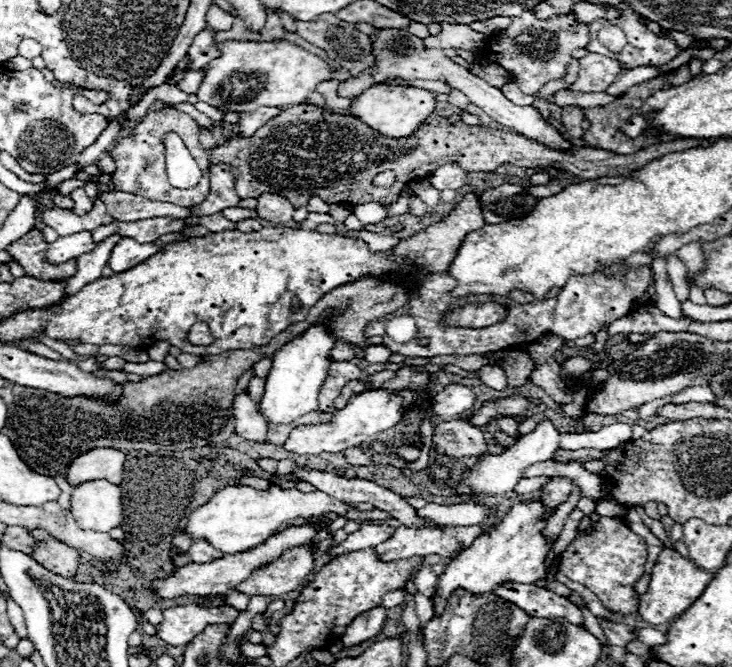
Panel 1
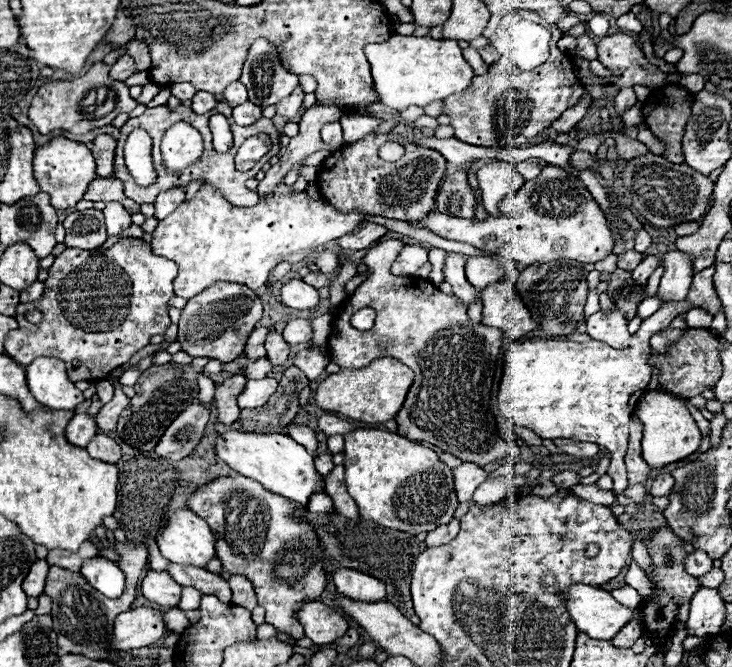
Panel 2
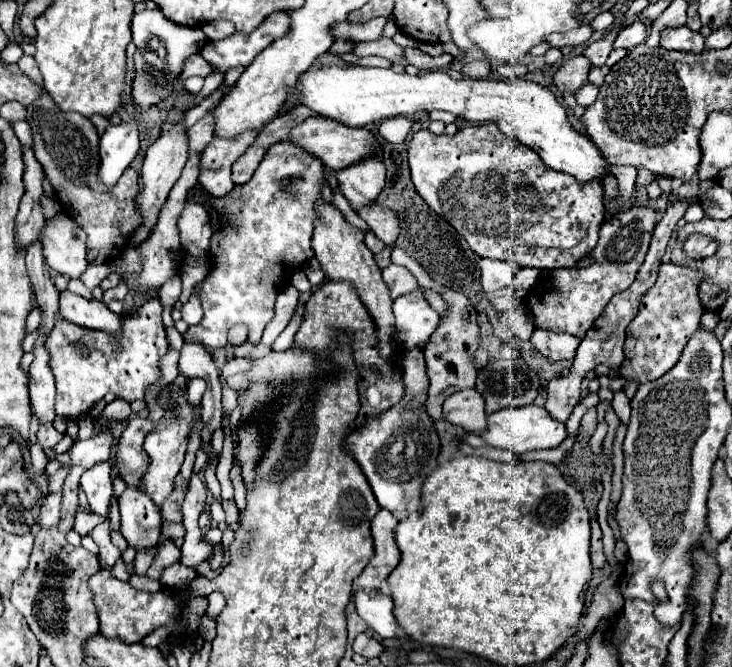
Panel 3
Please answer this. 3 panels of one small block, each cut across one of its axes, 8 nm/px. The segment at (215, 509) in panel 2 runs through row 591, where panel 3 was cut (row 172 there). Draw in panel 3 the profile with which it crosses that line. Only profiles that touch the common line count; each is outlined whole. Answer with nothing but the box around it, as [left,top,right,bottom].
[184,142,324,348]

